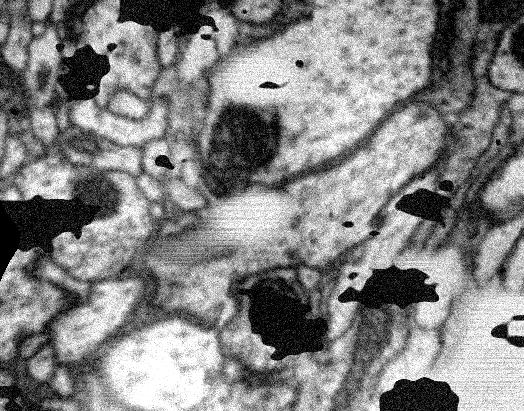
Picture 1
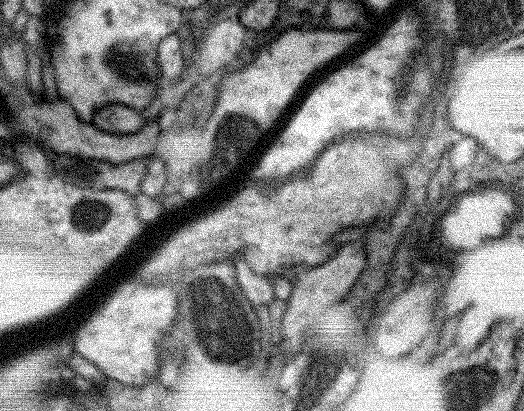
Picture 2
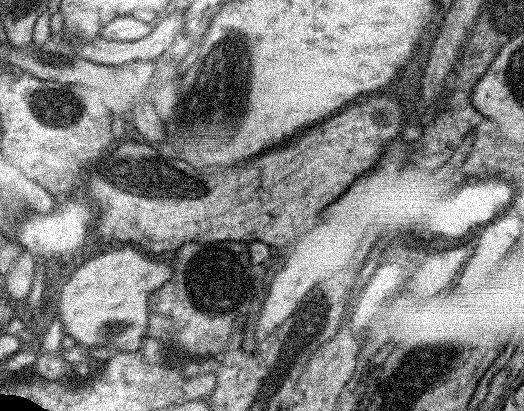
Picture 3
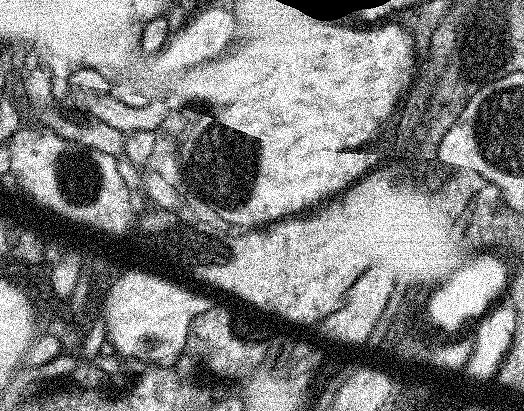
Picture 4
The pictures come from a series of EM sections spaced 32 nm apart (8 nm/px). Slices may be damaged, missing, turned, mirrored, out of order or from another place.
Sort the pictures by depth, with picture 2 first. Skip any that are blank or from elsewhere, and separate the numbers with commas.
2, 1, 4, 3

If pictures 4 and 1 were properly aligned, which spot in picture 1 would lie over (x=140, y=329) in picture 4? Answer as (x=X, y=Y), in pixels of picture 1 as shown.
(x=151, y=388)

